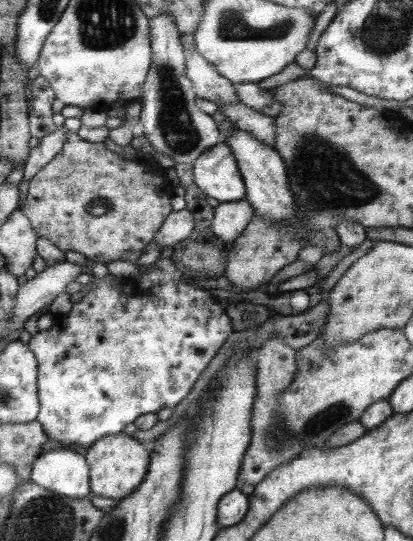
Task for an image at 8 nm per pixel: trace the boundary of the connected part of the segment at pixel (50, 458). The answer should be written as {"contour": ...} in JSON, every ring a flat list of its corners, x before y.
{"contour":[[54,449,37,456,30,481,67,498,88,498,89,472,85,456,69,449]]}

